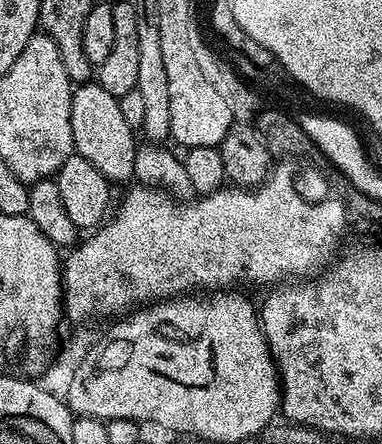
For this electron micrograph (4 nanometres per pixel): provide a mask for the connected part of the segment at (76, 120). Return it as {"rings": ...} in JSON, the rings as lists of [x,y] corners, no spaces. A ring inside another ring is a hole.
{"rings":[[[95,83],[77,84],[72,90],[70,131],[74,135],[75,152],[81,153],[86,159],[90,159],[90,163],[94,163],[94,167],[98,167],[98,171],[102,171],[102,175],[108,182],[117,183],[116,181],[128,180],[131,182],[133,180],[134,159],[136,158],[138,141],[132,138],[132,133],[134,133],[133,126],[128,125],[125,117],[122,116],[119,97],[110,95],[110,91],[106,91]]]}

